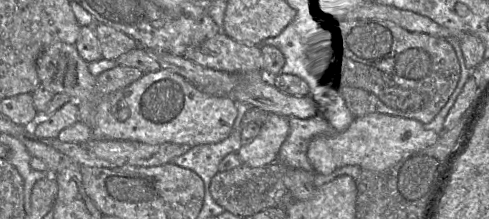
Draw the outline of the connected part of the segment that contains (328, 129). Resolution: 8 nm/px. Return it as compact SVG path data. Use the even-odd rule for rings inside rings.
M320 109L305 118L290 116L289 126L289 133L280 146L277 160L287 167L314 171L307 157L308 146L315 137L338 133L331 117Z

